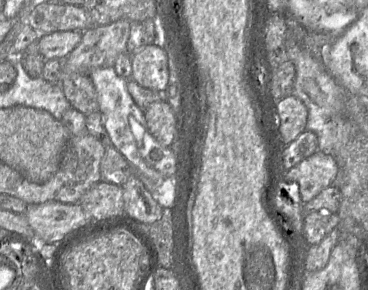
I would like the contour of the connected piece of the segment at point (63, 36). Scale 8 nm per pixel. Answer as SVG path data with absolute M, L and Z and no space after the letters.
M57 31L40 34L36 41L38 51L48 59L65 59L79 44L82 38L80 31Z

